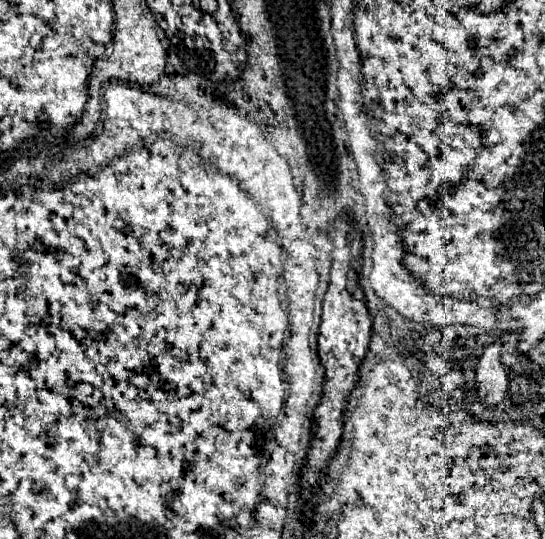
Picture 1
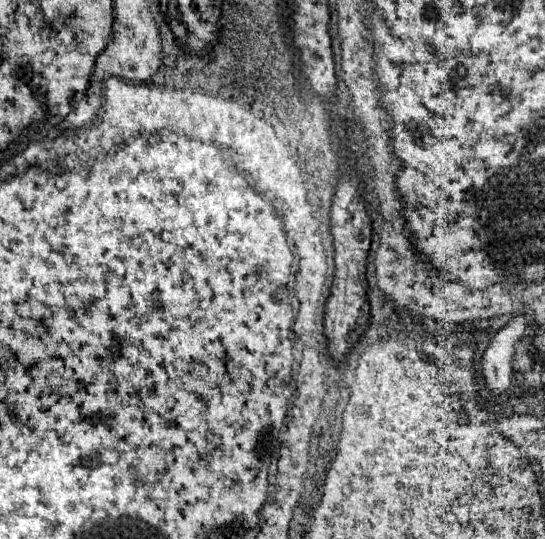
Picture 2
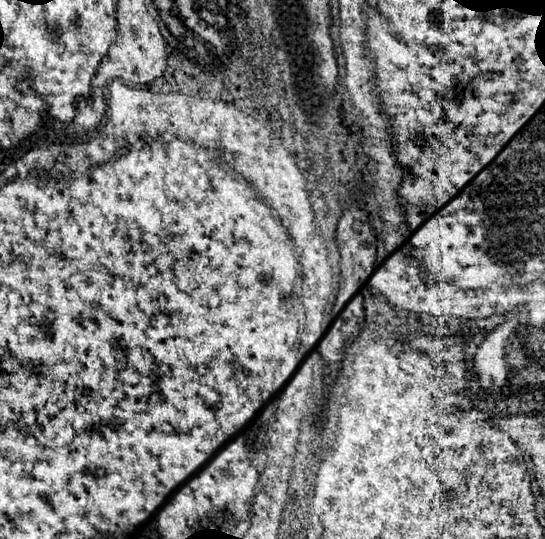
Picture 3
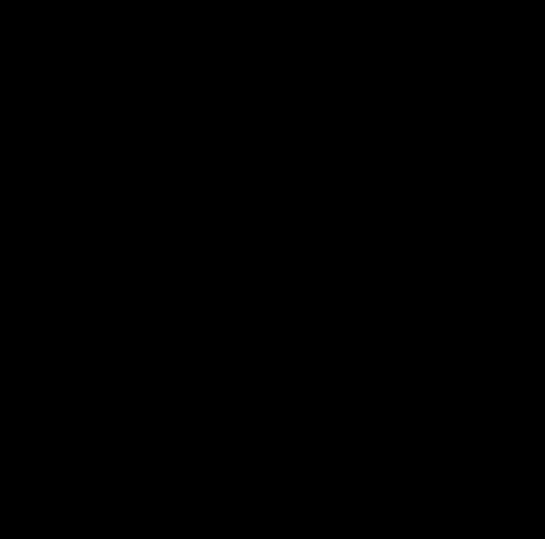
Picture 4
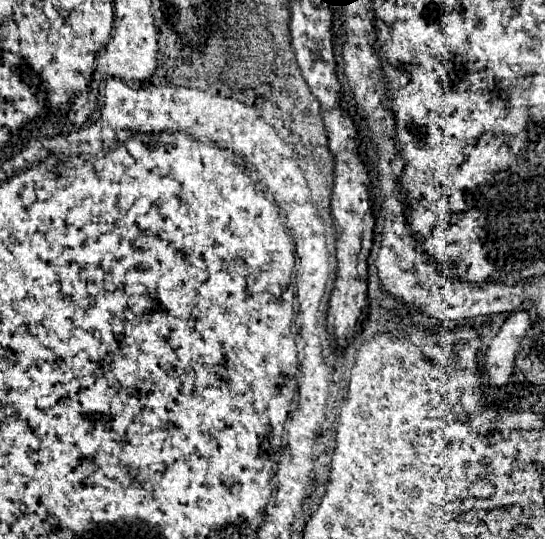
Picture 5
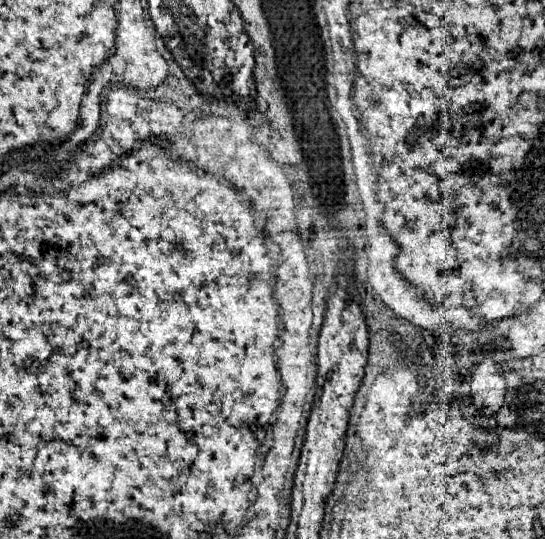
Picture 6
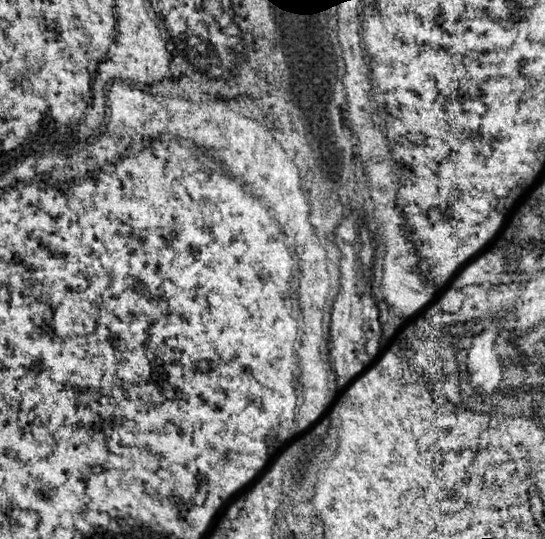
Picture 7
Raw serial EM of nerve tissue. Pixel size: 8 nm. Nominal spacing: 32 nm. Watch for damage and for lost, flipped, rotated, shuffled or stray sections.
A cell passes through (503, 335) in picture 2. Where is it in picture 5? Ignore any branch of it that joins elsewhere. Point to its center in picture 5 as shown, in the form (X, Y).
(499, 366)

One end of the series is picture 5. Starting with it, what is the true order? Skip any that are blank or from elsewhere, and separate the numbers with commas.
5, 2, 3, 7, 1, 6

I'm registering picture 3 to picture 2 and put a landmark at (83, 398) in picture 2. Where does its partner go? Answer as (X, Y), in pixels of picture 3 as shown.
(90, 405)

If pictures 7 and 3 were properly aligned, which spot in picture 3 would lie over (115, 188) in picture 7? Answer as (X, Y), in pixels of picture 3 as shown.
(113, 187)

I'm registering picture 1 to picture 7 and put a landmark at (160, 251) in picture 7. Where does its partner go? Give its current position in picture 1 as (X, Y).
(154, 246)

